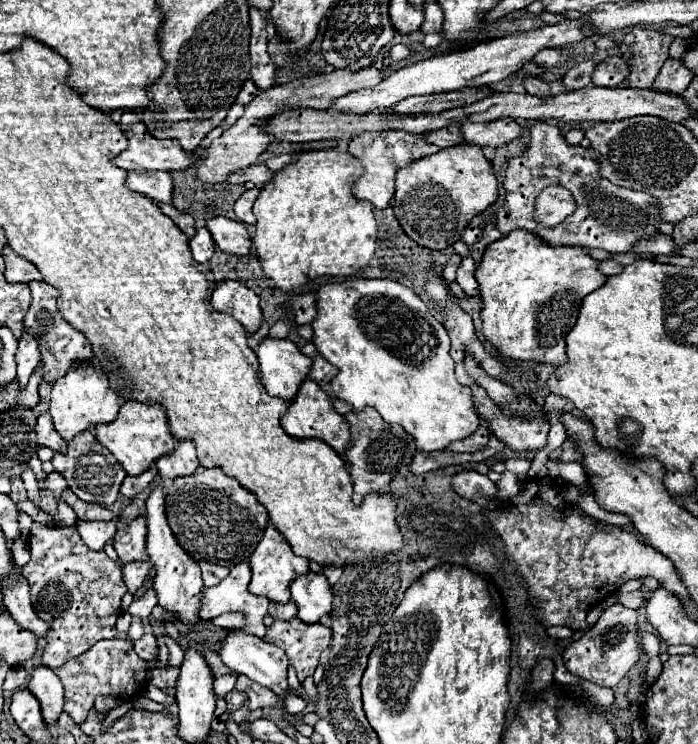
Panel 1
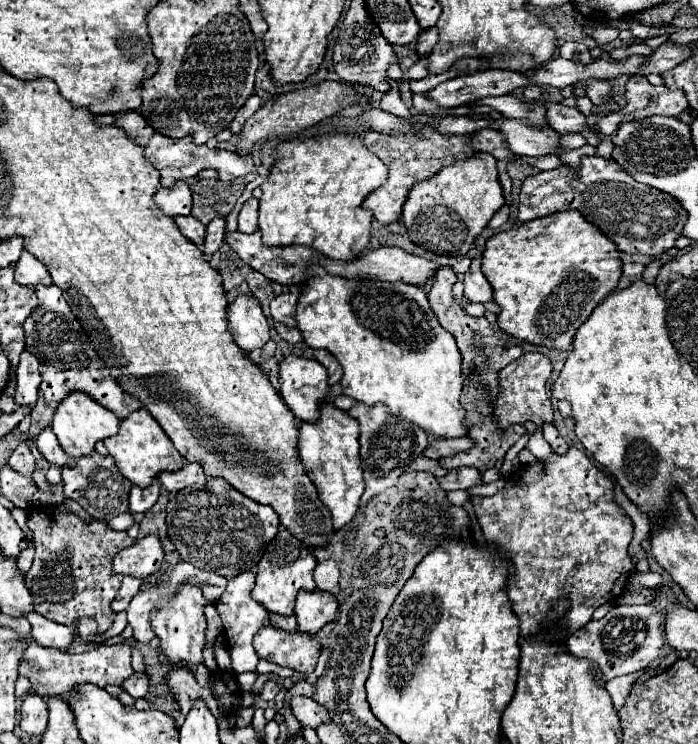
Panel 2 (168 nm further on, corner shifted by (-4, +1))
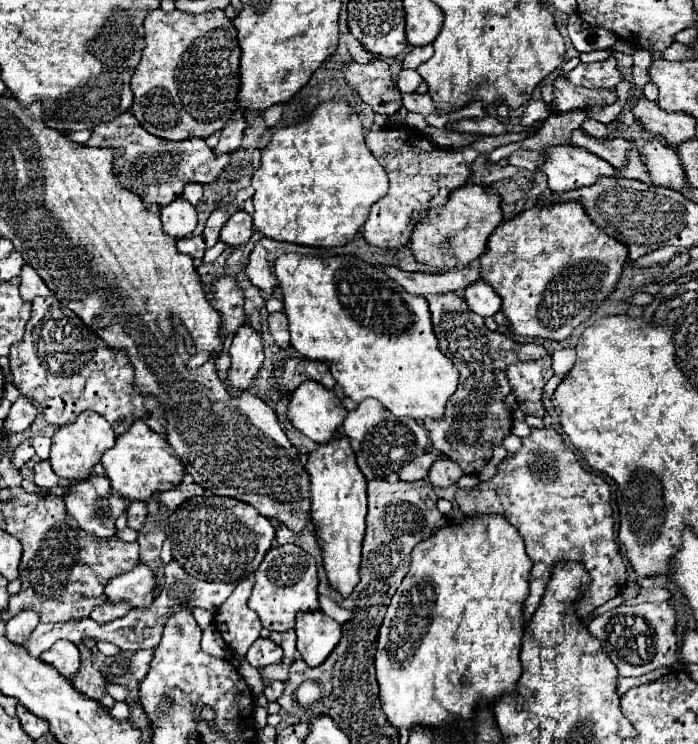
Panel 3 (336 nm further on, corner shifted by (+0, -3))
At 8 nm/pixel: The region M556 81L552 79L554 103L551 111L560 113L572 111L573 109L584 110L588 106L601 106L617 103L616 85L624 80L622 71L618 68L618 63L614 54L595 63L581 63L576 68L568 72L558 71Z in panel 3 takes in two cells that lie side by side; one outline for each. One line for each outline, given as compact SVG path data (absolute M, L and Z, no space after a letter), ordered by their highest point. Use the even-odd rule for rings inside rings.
M612 53L595 63L580 62L576 68L568 72L558 71L557 75L569 83L594 90L616 88L619 81L624 80L624 75L618 68L618 63Z
M559 75L554 78L556 81L551 81L554 86L554 103L551 106L553 113L617 103L615 88L594 90L569 83Z

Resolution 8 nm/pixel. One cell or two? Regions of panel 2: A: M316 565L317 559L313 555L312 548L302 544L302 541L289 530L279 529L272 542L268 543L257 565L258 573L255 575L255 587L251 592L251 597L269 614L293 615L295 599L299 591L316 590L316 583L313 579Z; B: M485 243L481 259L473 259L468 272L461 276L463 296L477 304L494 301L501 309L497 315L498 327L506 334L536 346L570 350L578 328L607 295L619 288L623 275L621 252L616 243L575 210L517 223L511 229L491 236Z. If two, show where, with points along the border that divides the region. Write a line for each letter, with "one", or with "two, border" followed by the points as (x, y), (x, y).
A: one
B: two, border (481, 259), (480, 268), (491, 286), (494, 300)

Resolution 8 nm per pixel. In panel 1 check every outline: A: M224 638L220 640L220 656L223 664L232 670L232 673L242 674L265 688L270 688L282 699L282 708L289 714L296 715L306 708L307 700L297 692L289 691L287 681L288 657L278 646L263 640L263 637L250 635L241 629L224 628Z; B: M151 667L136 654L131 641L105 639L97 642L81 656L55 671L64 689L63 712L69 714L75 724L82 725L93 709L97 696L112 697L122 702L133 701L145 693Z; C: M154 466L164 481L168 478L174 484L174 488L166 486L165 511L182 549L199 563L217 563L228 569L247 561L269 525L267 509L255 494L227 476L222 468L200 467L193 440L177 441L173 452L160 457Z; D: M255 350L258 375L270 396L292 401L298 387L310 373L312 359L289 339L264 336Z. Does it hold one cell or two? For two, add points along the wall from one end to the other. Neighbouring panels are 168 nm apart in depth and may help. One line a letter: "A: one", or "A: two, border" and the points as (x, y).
A: one
B: one
C: two, border (200, 467), (192, 474), (180, 475), (170, 480)
D: one

